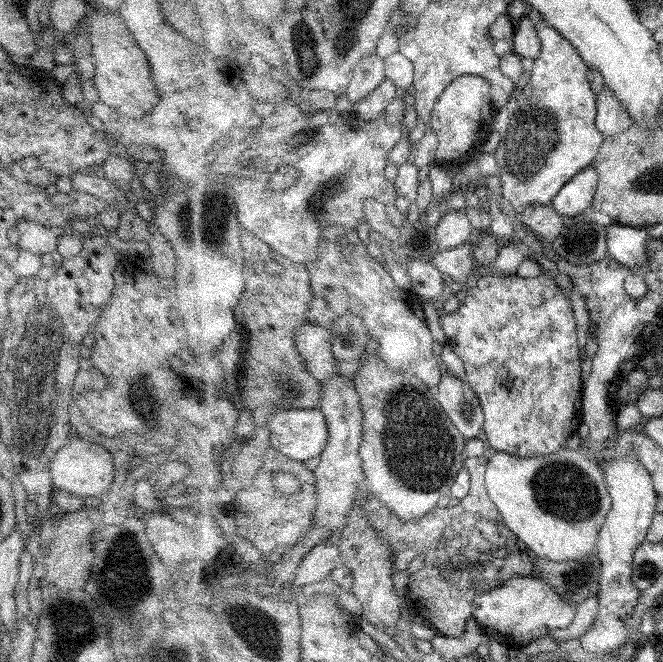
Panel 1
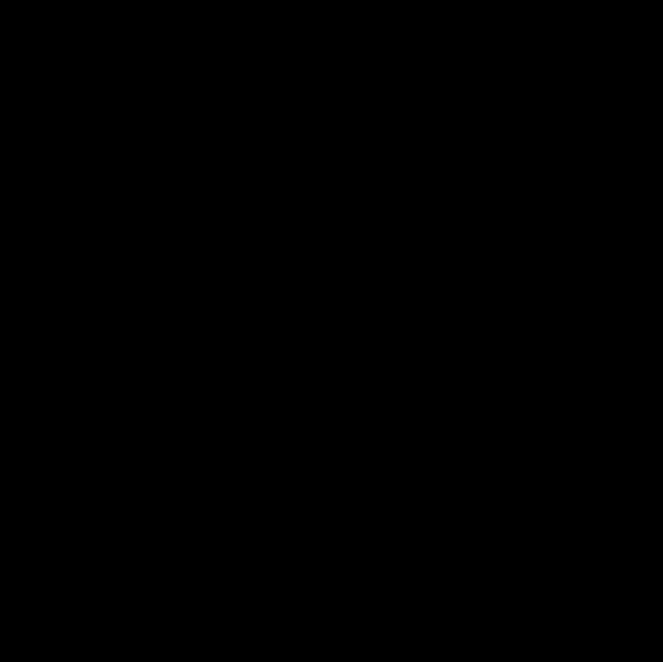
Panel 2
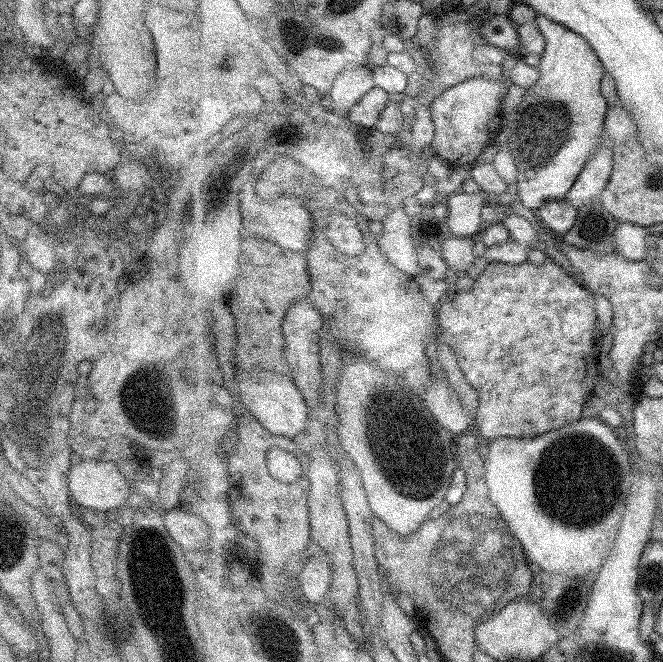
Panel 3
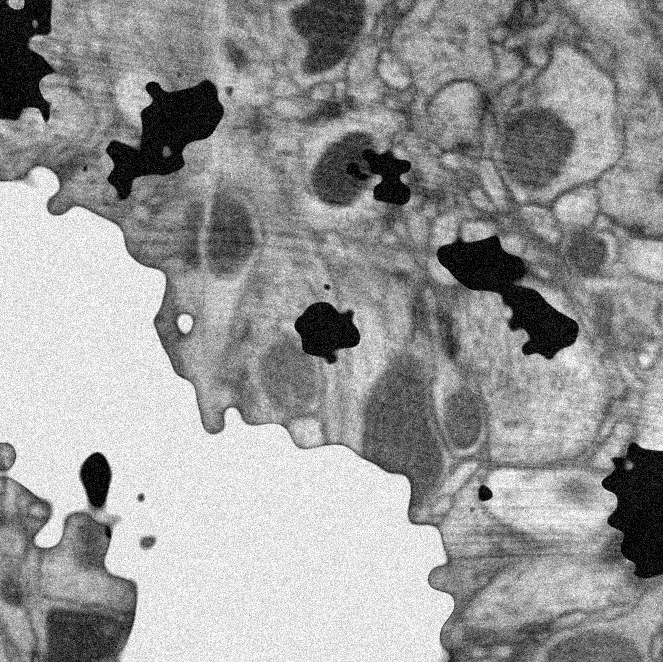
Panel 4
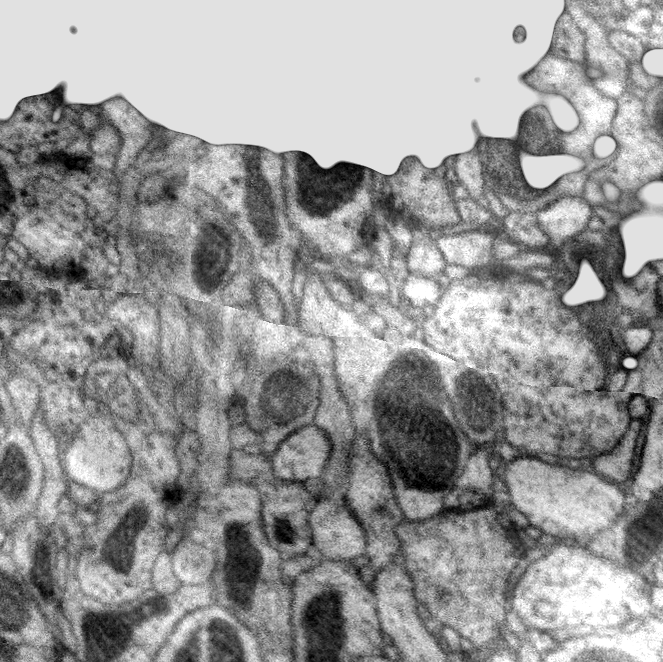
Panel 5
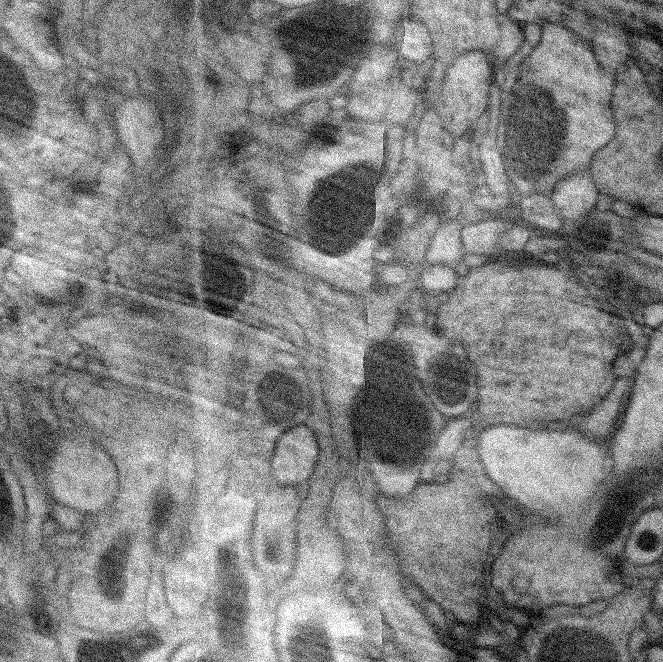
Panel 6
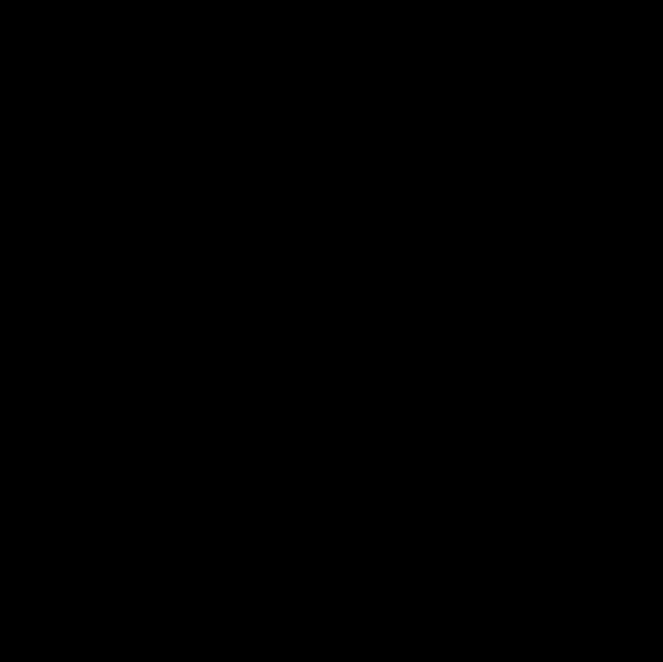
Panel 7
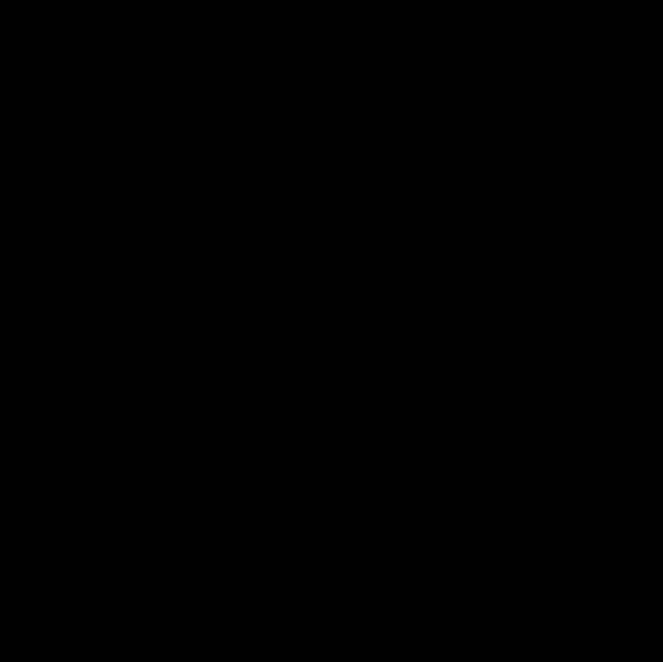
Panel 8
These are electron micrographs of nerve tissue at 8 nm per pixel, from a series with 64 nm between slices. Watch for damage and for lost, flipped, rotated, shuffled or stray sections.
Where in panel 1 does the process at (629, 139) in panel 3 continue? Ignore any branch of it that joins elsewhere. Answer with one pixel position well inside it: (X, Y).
(613, 119)

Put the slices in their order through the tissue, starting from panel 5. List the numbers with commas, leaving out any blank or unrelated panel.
5, 6, 4, 1, 3

